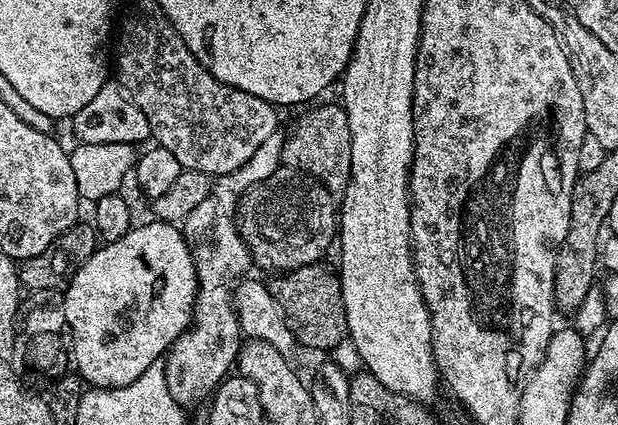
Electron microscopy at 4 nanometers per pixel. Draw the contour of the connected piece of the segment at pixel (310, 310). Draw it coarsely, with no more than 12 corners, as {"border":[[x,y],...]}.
{"border":[[323,263],[270,287],[308,348],[348,335],[339,275]]}

